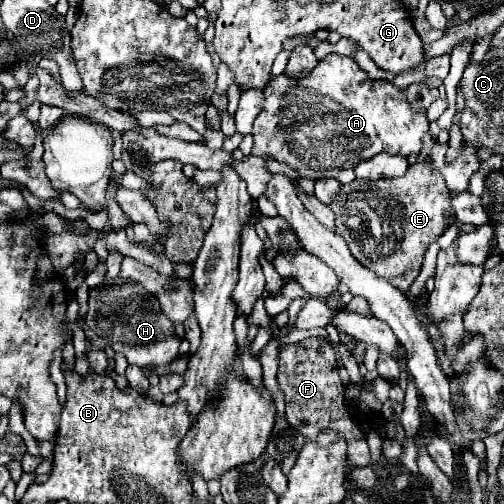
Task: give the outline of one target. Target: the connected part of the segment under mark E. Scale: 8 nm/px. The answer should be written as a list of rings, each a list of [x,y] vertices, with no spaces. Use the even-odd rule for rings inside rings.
[[[430,122],[429,127],[423,138],[421,156],[417,156],[417,162],[409,166],[405,176],[385,180],[353,180],[351,184],[341,186],[339,196],[345,198],[343,204],[339,206],[339,200],[329,204],[335,212],[335,234],[347,242],[357,262],[401,292],[407,292],[419,276],[425,250],[443,234],[445,220],[453,214],[445,178],[429,168],[433,140],[440,133],[437,122]]]

